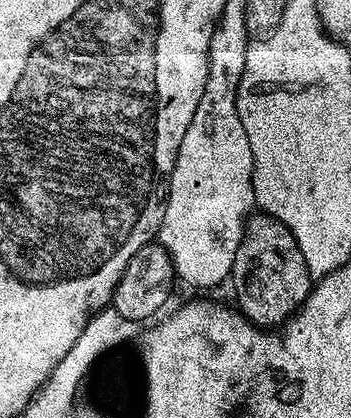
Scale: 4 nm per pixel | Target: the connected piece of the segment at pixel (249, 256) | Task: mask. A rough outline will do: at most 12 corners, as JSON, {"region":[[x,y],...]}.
{"region":[[276,218],[246,221],[229,283],[237,311],[274,330],[312,277]]}

